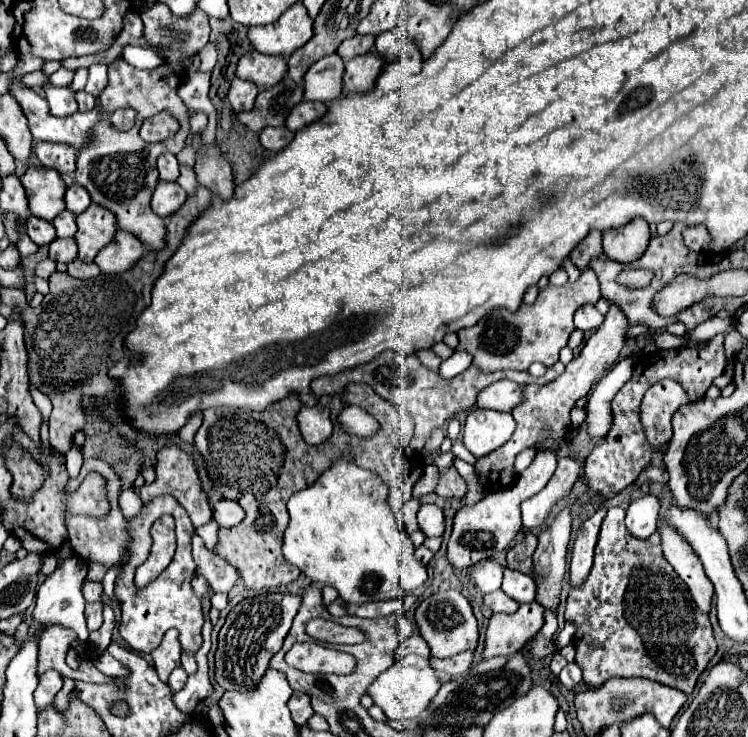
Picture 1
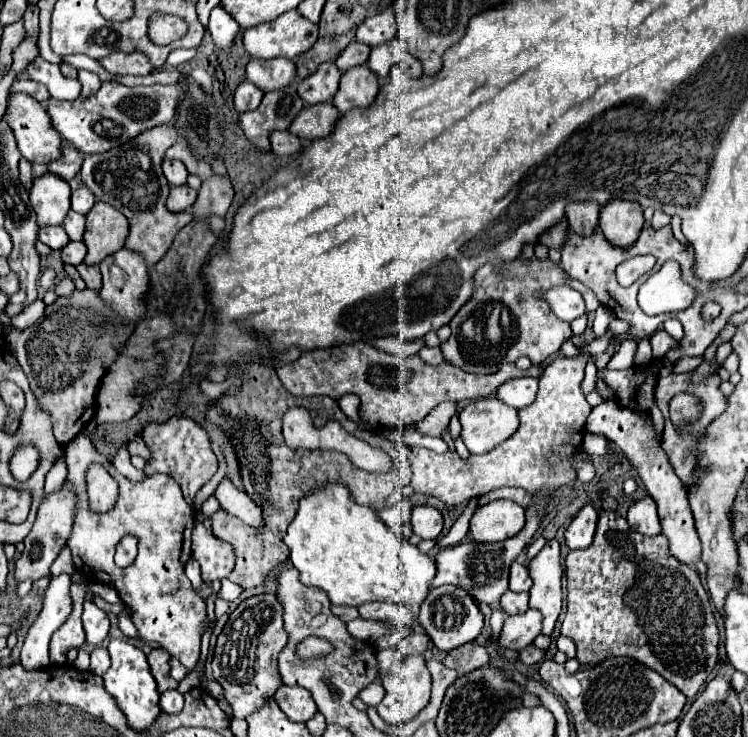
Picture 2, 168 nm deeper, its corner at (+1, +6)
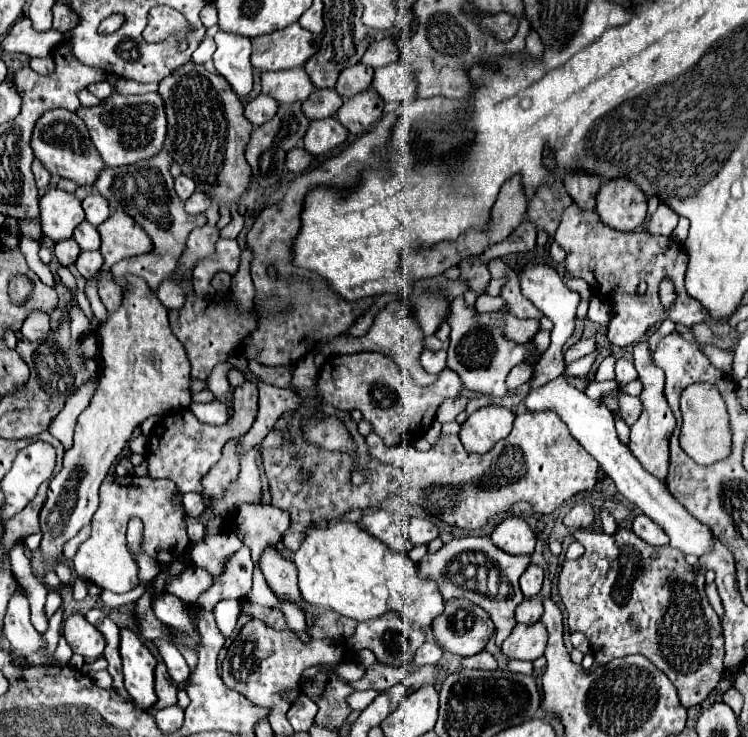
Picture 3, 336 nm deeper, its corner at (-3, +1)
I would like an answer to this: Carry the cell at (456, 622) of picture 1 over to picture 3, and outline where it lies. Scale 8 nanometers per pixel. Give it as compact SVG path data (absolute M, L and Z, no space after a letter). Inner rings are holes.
M448 600L446 610L432 624L436 642L458 656L482 652L494 634L492 618L468 600Z

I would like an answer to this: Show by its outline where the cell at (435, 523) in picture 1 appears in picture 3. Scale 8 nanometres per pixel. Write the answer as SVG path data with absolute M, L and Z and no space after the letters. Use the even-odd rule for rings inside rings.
M412 518L410 526L408 526L408 538L414 546L420 544L428 544L438 536L438 528L434 522L426 520L426 518Z

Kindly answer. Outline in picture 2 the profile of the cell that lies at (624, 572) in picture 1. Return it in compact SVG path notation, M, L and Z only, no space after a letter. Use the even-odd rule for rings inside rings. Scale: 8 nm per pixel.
M600 511L592 545L588 549L570 551L566 555L566 581L568 611L562 621L562 635L576 643L578 661L582 667L600 665L606 657L612 655L632 657L660 673L688 699L696 697L716 665L720 637L708 595L700 583L698 573L668 553L668 541L664 535L644 537L632 531L620 513Z

